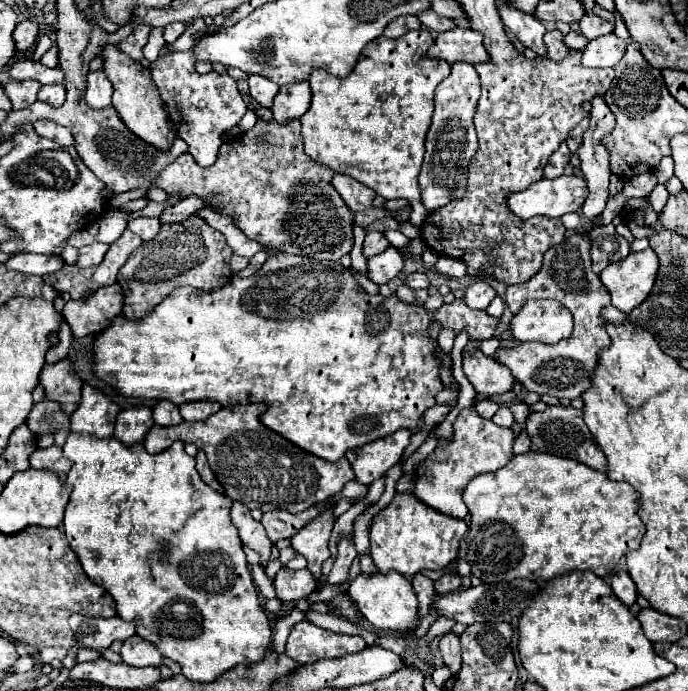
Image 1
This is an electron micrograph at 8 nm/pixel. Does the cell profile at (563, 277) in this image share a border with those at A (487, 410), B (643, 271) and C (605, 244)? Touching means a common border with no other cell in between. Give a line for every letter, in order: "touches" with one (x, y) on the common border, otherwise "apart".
A: apart
B: touches (606, 288)
C: touches (589, 254)

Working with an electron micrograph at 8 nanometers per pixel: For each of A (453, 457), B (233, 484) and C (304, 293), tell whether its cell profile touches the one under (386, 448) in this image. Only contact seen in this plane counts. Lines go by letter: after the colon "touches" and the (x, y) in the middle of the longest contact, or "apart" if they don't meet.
A: apart
B: touches (350, 466)
C: touches (378, 439)

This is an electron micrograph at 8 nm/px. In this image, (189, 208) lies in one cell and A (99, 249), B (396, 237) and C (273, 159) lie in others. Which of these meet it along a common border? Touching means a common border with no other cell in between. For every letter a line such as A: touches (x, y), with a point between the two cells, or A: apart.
A: apart
B: apart
C: touches (194, 196)

